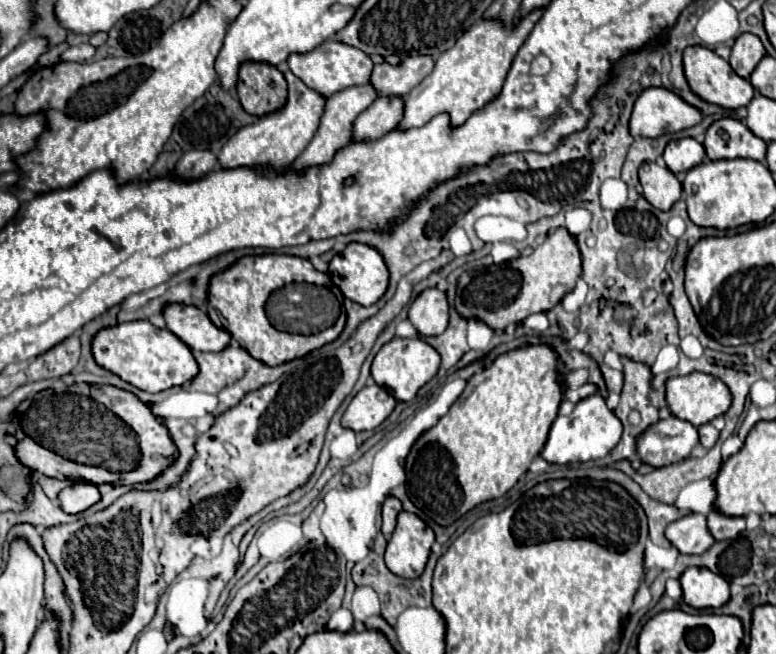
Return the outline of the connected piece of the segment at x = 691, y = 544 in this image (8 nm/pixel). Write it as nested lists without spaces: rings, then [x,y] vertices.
[[[701,513],[685,515],[673,523],[667,525],[665,537],[681,551],[681,553],[693,553],[699,555],[707,551],[715,539],[707,527],[707,517]]]

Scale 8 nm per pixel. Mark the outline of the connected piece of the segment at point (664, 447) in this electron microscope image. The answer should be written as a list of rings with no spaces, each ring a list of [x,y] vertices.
[[[667,417],[647,427],[647,431],[639,437],[639,457],[653,467],[665,467],[687,459],[697,443],[697,427],[689,421]]]

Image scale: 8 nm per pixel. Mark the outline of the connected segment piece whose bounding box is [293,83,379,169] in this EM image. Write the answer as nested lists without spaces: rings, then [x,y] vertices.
[[[365,83],[365,85],[353,85],[353,87],[347,87],[343,91],[337,91],[335,95],[331,95],[327,99],[327,105],[325,105],[325,113],[321,117],[321,125],[319,125],[319,131],[315,133],[315,139],[309,143],[309,147],[295,159],[293,167],[295,169],[303,169],[303,167],[309,167],[309,165],[323,165],[327,161],[331,161],[331,155],[349,143],[351,139],[351,133],[353,133],[353,123],[355,119],[379,97],[377,89],[373,87],[373,83]]]

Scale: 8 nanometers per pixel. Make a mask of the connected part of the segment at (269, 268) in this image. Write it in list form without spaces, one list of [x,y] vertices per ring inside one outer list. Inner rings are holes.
[[[265,253],[241,257],[231,267],[211,277],[207,293],[207,315],[219,329],[231,333],[231,337],[245,351],[249,351],[251,357],[263,361],[265,365],[273,367],[303,357],[309,351],[337,339],[343,331],[345,319],[341,317],[339,325],[331,327],[331,331],[323,331],[323,335],[311,335],[311,339],[303,339],[303,335],[283,335],[283,331],[271,331],[271,327],[267,327],[267,319],[263,319],[263,299],[267,299],[267,291],[271,291],[271,287],[283,287],[283,283],[293,283],[295,279],[303,279],[305,283],[327,283],[329,275],[317,271],[307,259],[295,255]]]

